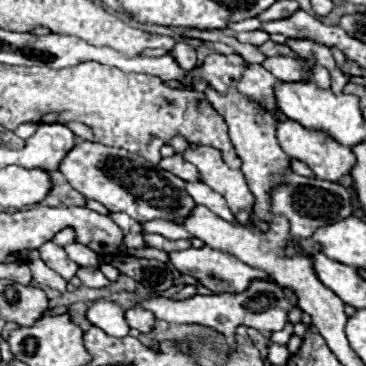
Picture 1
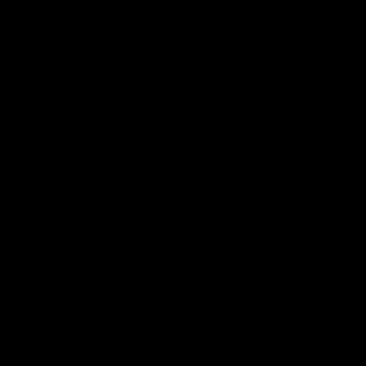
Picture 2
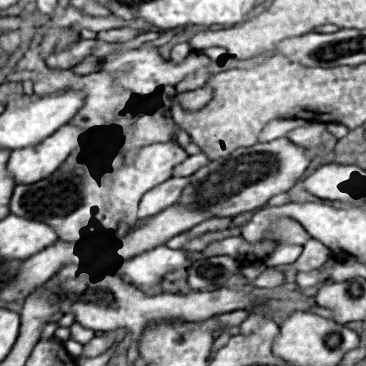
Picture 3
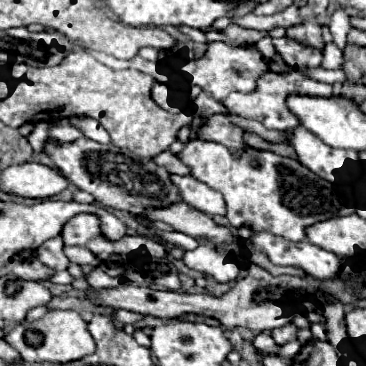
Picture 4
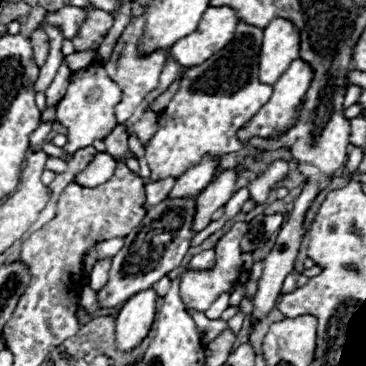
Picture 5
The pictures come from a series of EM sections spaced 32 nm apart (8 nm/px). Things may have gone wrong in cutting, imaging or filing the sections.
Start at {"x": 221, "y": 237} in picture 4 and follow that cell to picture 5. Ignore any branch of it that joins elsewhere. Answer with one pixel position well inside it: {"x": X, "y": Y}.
{"x": 216, "y": 194}

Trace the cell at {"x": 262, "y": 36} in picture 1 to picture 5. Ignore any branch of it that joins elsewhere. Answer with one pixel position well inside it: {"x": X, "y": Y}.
{"x": 58, "y": 88}

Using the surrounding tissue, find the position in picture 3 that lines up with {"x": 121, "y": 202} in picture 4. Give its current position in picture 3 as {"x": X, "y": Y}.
{"x": 244, "y": 202}

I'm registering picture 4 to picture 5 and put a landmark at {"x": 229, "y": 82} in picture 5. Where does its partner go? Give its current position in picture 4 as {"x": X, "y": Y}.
{"x": 293, "y": 196}

